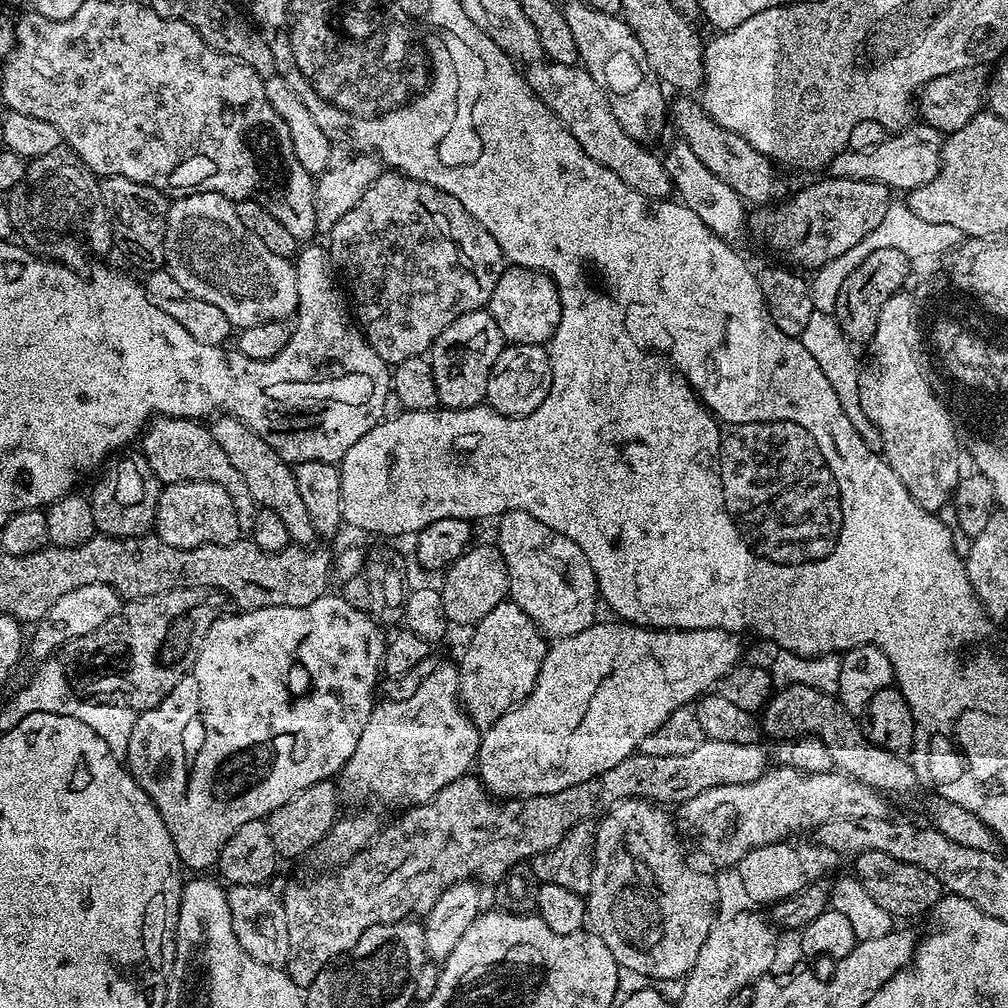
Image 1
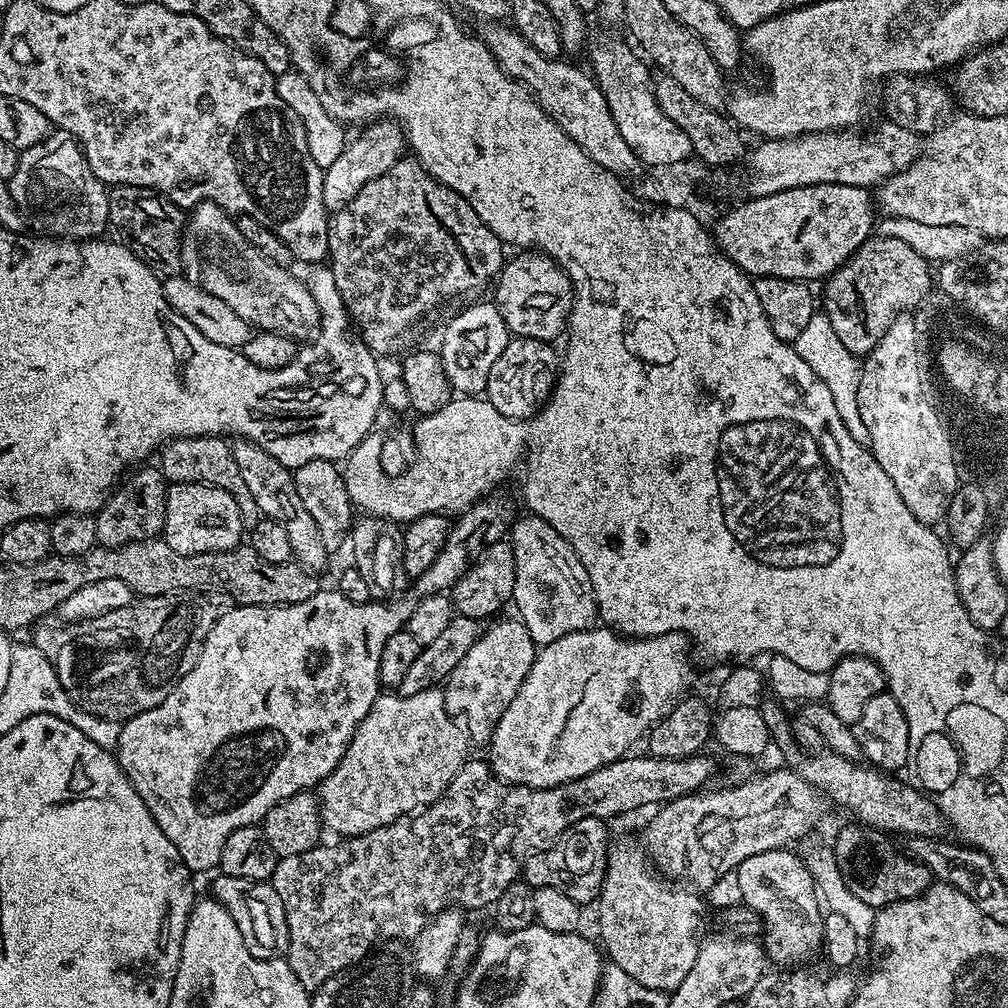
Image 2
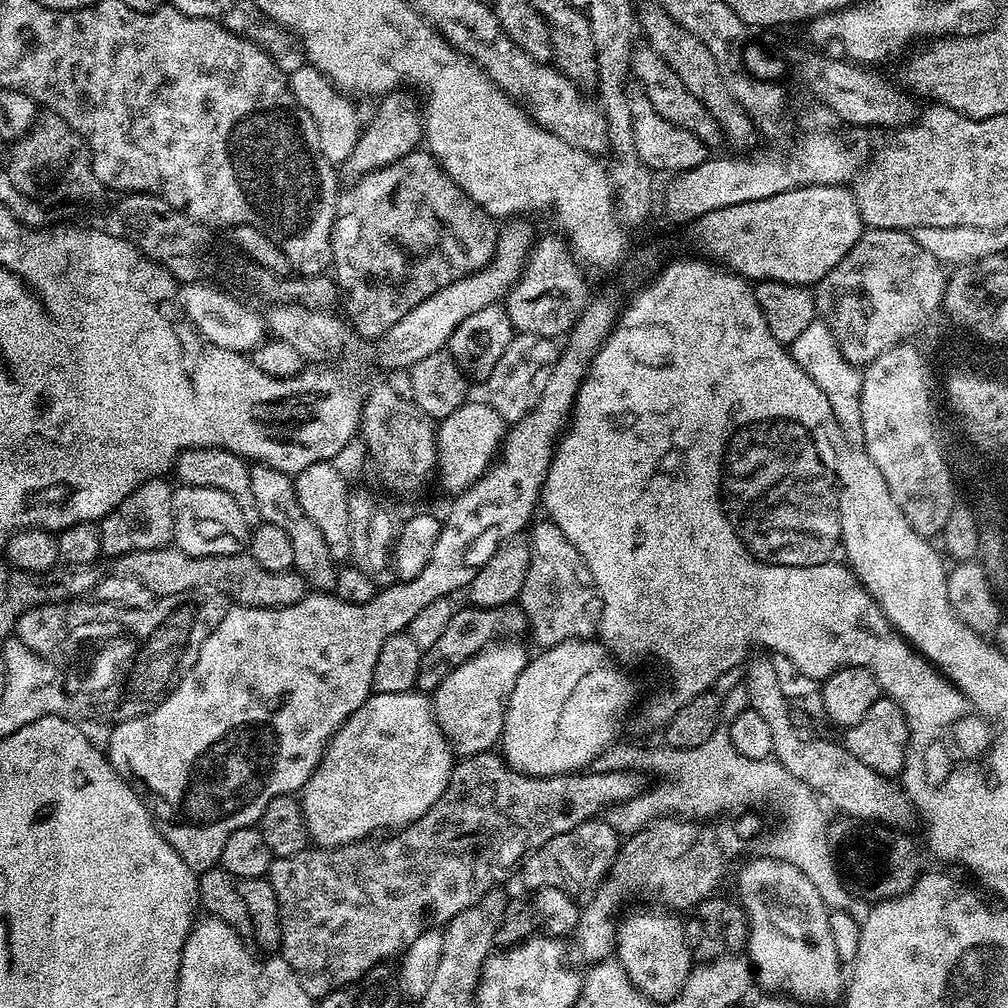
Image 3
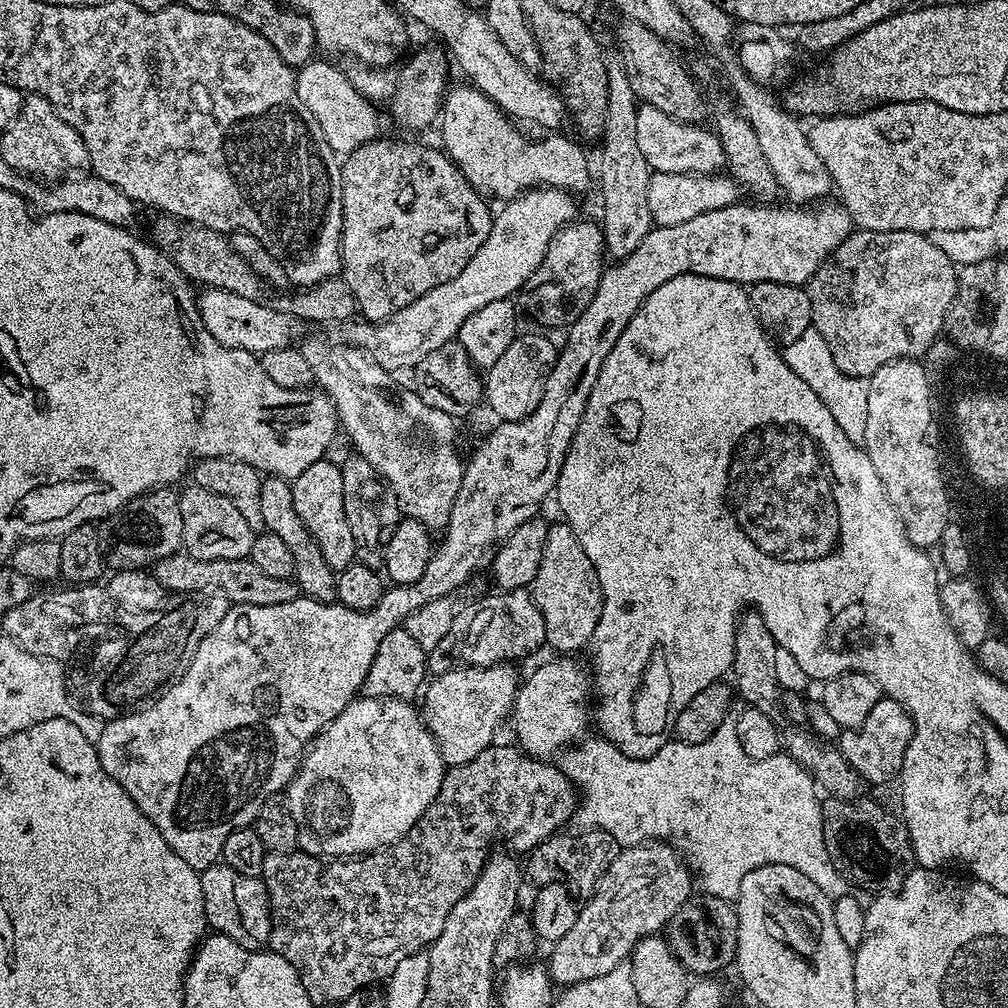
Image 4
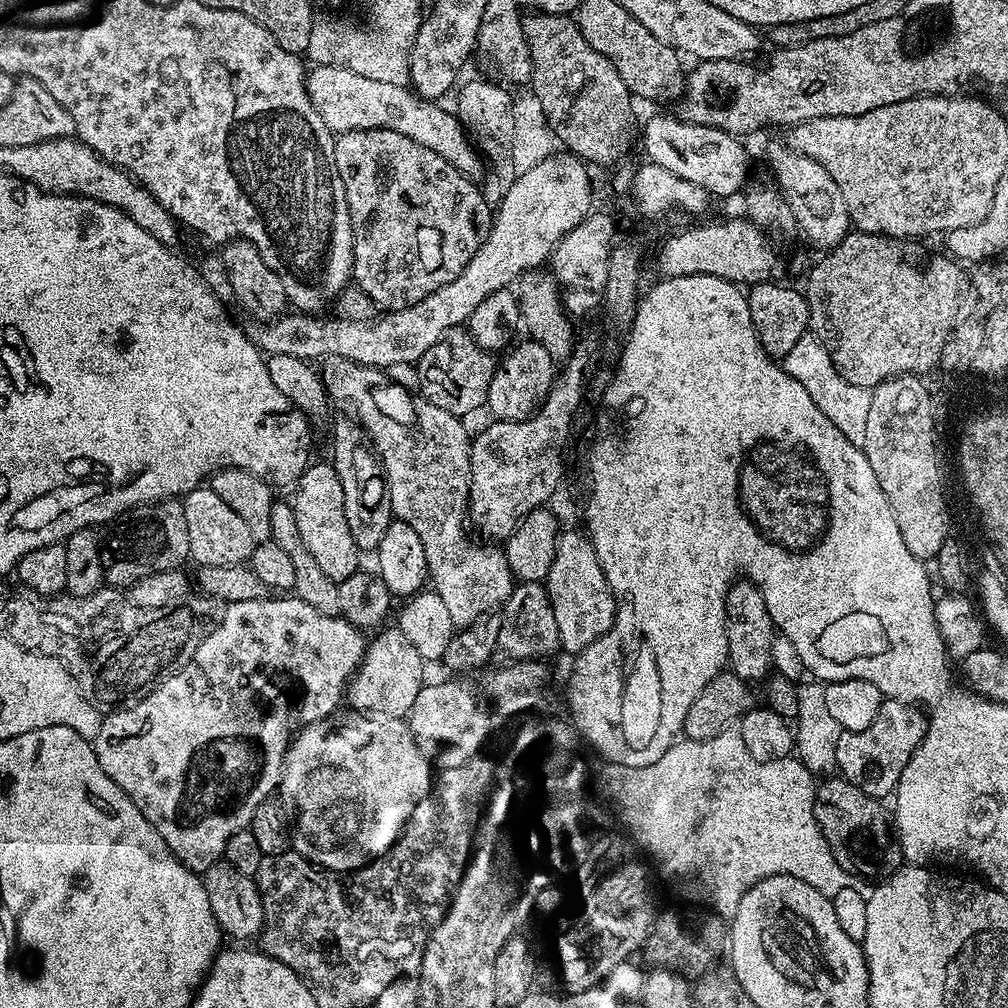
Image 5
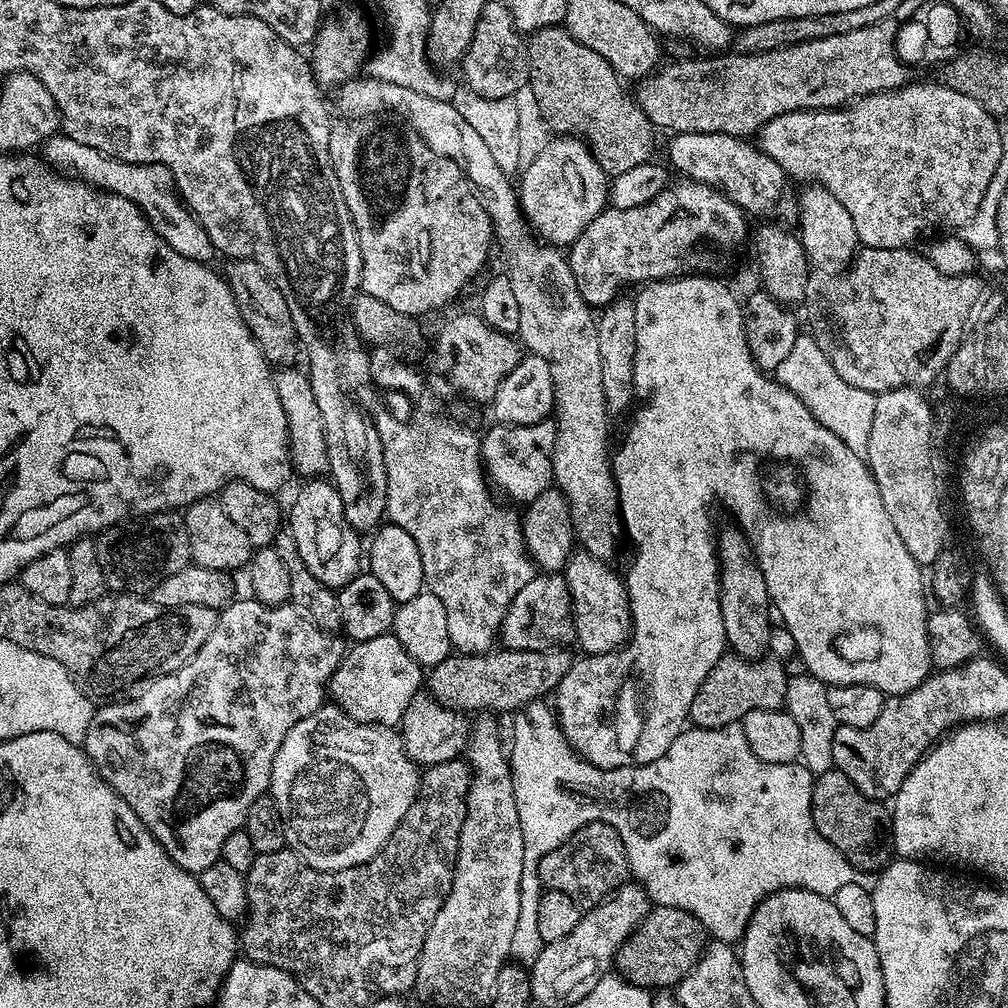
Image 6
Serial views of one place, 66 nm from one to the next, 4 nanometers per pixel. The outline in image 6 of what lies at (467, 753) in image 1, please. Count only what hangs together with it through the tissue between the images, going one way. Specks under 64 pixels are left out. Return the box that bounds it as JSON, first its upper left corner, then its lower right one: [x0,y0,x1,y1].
[270,702,419,872]

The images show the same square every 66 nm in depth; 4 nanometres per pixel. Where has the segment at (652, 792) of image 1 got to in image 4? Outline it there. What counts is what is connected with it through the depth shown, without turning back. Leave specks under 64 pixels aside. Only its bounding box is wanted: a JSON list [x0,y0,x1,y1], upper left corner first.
[262,742,578,1006]

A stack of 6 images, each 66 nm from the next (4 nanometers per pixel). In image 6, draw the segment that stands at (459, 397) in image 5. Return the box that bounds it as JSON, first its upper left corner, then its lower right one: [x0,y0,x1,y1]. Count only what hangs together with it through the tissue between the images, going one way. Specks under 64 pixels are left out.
[431,311,522,401]

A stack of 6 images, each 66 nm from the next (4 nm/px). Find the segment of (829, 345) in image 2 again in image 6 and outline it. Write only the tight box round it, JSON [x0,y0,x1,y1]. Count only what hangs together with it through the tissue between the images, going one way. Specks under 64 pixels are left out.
[774,335,877,456]

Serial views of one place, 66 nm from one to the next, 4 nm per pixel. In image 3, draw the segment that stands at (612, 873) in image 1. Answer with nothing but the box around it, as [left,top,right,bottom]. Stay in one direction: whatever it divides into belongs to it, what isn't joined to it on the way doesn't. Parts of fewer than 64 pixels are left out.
[614,910,694,1002]

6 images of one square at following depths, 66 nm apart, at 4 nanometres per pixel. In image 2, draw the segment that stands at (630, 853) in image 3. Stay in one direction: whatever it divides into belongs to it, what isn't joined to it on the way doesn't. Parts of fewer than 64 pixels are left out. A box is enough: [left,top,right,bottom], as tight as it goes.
[643,766,821,890]

